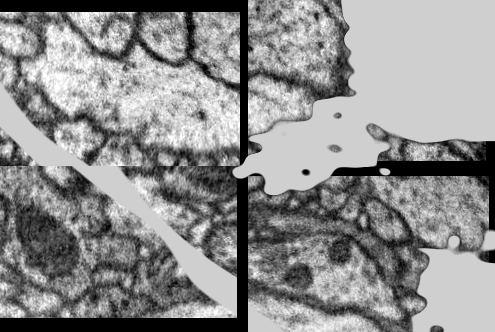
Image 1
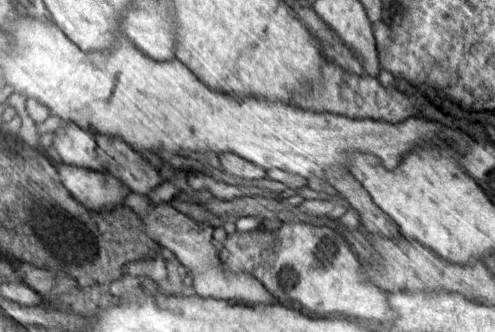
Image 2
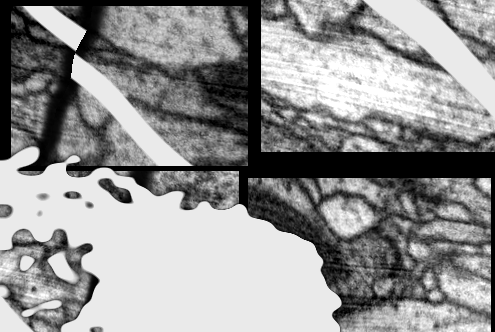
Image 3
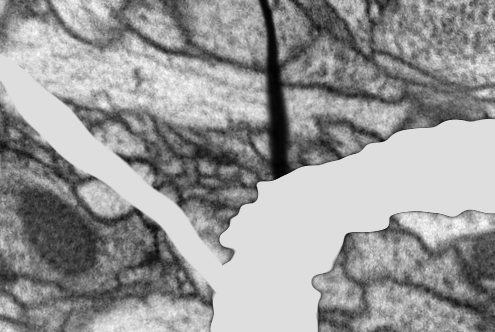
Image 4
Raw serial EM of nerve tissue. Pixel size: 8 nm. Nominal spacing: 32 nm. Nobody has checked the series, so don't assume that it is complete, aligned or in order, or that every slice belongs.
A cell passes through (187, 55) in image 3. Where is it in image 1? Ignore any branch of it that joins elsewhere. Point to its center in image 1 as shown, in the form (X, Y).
(443, 203)

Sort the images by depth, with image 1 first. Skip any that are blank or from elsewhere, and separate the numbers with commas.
1, 2, 4, 3

